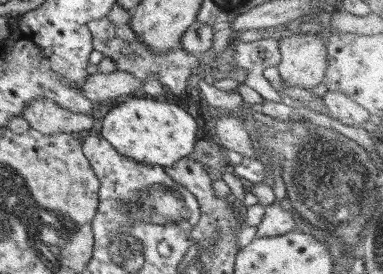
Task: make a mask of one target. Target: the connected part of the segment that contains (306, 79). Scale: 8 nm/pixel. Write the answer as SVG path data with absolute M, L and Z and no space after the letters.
M321 34L277 36L280 60L275 67L281 82L310 89L322 82L327 61L324 39Z

